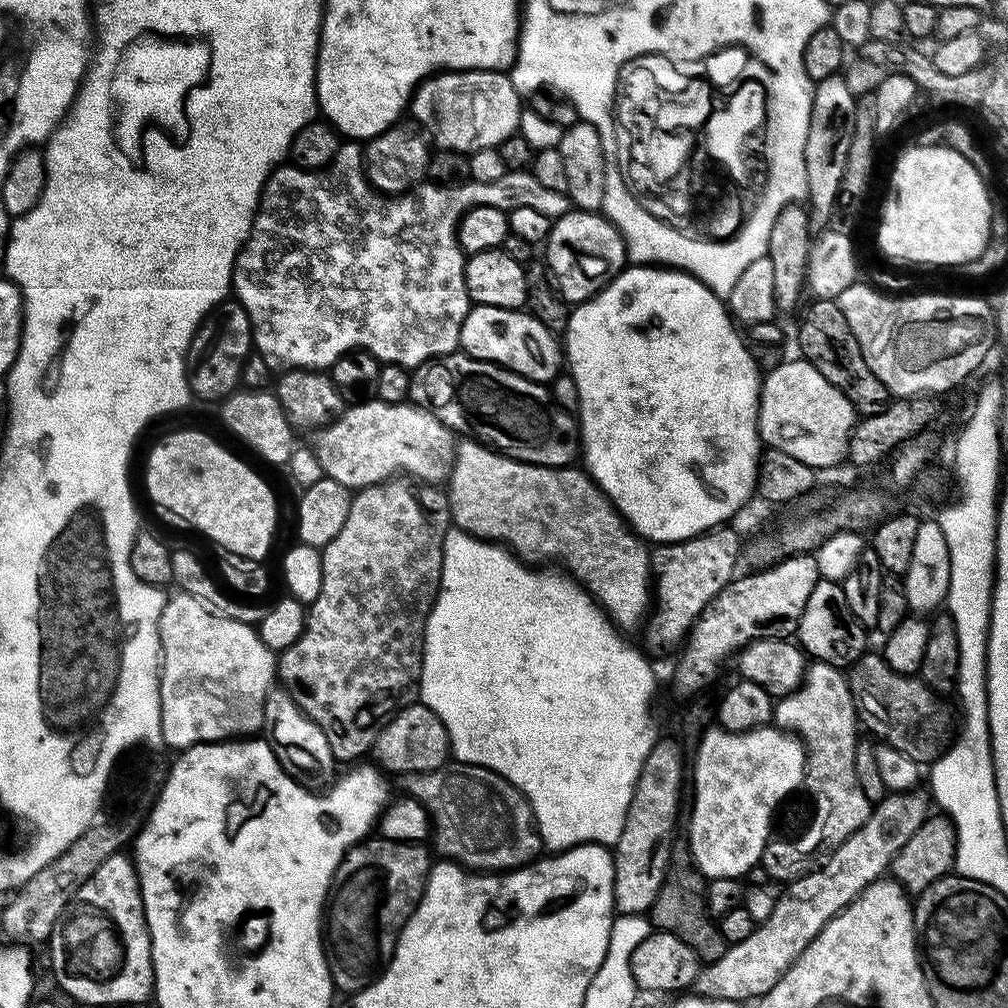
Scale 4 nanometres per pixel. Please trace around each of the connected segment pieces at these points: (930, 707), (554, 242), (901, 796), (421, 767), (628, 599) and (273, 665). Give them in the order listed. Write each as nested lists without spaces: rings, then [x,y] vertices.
[[[869,650],[864,653],[858,662],[854,662],[852,667],[847,669],[848,685],[850,694],[856,703],[856,715],[859,723],[864,724],[873,732],[871,735],[877,741],[883,742],[887,747],[898,750],[906,754],[906,758],[914,758],[914,762],[921,766],[930,766],[945,752],[948,745],[954,740],[954,712],[944,704],[935,704],[934,693],[919,675],[903,676],[900,672],[895,672],[883,655],[879,651]]]
[[[570,210],[555,217],[542,251],[552,284],[568,306],[584,304],[591,296],[597,296],[629,263],[622,234],[600,212]]]
[[[920,790],[885,795],[884,799],[873,807],[864,825],[854,834],[850,834],[850,838],[846,838],[846,842],[837,846],[836,851],[825,859],[828,861],[821,866],[820,872],[809,871],[808,875],[791,881],[787,885],[788,892],[779,893],[770,918],[763,921],[756,931],[750,934],[750,938],[742,938],[742,942],[730,944],[726,954],[722,954],[722,958],[718,958],[712,964],[703,965],[702,971],[696,975],[695,995],[741,1002],[752,999],[755,1001],[765,996],[784,977],[784,971],[804,953],[809,942],[824,929],[826,922],[833,920],[852,899],[862,894],[862,890],[866,890],[868,884],[881,879],[891,869],[892,860],[906,846],[906,842],[910,842],[914,832],[923,826],[924,821],[930,816],[930,810],[928,810],[930,800],[925,793],[924,796]]]
[[[422,702],[415,703],[401,707],[378,734],[374,745],[374,757],[376,756],[377,760],[375,763],[385,773],[433,772],[434,769],[445,767],[449,763],[450,749],[446,726],[442,726],[434,710],[430,710]]]
[[[472,438],[461,439],[455,445],[452,472],[446,481],[452,524],[480,540],[507,546],[529,566],[543,565],[548,562],[544,560],[548,559],[557,560],[564,564],[560,565],[563,571],[604,609],[617,629],[639,629],[645,623],[654,600],[654,573],[649,545],[628,527],[624,517],[616,511],[587,471],[577,468],[543,468],[541,464],[512,460],[502,452],[477,444]]]
[[[176,594],[176,597],[165,603],[160,615],[160,725],[162,726],[162,738],[167,747],[183,750],[192,748],[196,744],[218,744],[235,740],[237,738],[248,738],[259,733],[264,726],[264,703],[268,693],[274,687],[274,681],[278,676],[278,656],[271,652],[262,642],[259,631],[253,625],[243,624],[237,620],[231,620],[225,616],[218,616],[208,605],[193,596]]]

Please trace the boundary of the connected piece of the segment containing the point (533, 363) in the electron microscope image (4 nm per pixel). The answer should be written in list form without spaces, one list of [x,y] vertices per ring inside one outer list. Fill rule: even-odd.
[[[498,306],[469,307],[466,318],[459,330],[461,351],[468,356],[498,364],[512,372],[522,374],[532,381],[546,384],[558,374],[558,340],[555,333],[544,332],[540,324],[530,322],[527,311],[519,308],[502,308]]]

